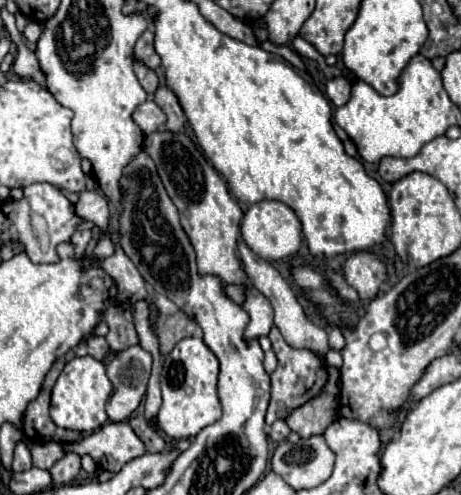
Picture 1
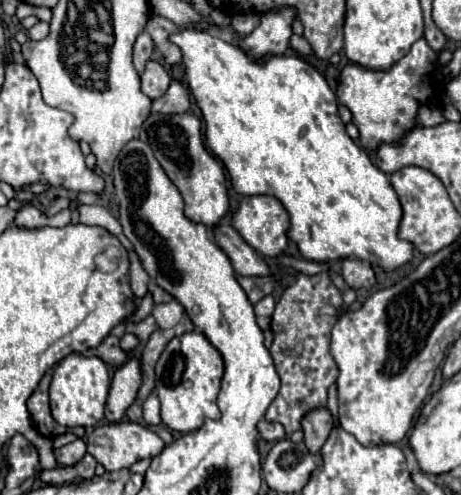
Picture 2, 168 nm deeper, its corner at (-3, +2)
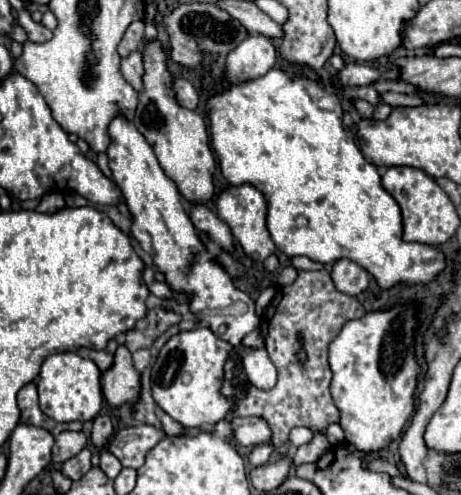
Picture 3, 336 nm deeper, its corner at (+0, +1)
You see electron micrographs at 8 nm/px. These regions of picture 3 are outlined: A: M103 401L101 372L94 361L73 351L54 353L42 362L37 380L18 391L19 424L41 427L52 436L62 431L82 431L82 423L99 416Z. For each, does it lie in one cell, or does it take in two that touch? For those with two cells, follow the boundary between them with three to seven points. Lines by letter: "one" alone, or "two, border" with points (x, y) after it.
A: two, border (35, 382), (39, 408), (44, 413), (57, 421), (78, 420), (81, 423)

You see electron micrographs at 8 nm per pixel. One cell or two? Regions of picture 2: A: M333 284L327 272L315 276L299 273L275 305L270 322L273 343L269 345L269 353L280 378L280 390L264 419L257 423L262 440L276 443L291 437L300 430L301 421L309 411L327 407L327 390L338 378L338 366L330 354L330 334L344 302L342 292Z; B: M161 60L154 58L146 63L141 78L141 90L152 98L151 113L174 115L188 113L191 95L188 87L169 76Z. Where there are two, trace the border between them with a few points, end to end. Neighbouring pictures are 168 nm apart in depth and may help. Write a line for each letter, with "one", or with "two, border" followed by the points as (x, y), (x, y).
A: two, border (264, 419), (278, 421), (284, 428), (286, 436)
B: two, border (174, 79), (163, 95), (152, 99)

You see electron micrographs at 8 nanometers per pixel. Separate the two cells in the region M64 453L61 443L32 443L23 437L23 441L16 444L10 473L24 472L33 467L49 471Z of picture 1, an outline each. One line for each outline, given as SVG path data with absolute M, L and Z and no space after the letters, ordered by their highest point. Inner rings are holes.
M23 437L26 447L30 449L33 467L51 470L54 463L64 456L65 450L61 443L52 441L46 443L32 443L28 438Z
M24 441L18 442L15 447L10 473L24 472L30 470L30 468L33 468L30 449L26 447Z

